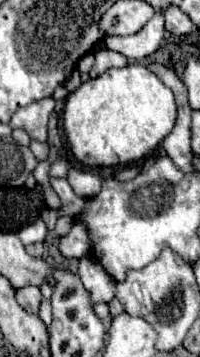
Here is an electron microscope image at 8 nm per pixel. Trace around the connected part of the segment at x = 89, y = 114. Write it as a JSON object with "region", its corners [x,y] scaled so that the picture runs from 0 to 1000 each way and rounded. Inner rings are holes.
{"region":[[[720,182],[540,193],[480,221],[410,232],[330,277],[320,300],[330,395],[370,440],[420,462],[630,462],[780,417],[880,339],[860,255]]]}

